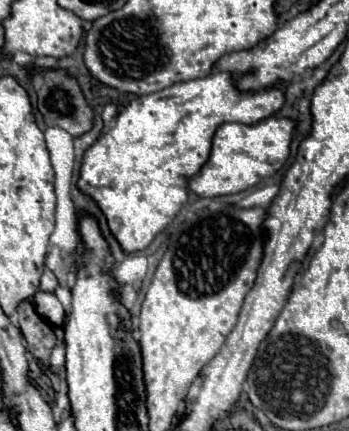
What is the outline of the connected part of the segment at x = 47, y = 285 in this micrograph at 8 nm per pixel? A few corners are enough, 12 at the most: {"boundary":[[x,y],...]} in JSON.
{"boundary":[[44,270],[40,278],[42,292],[54,292],[58,286],[56,276]]}

